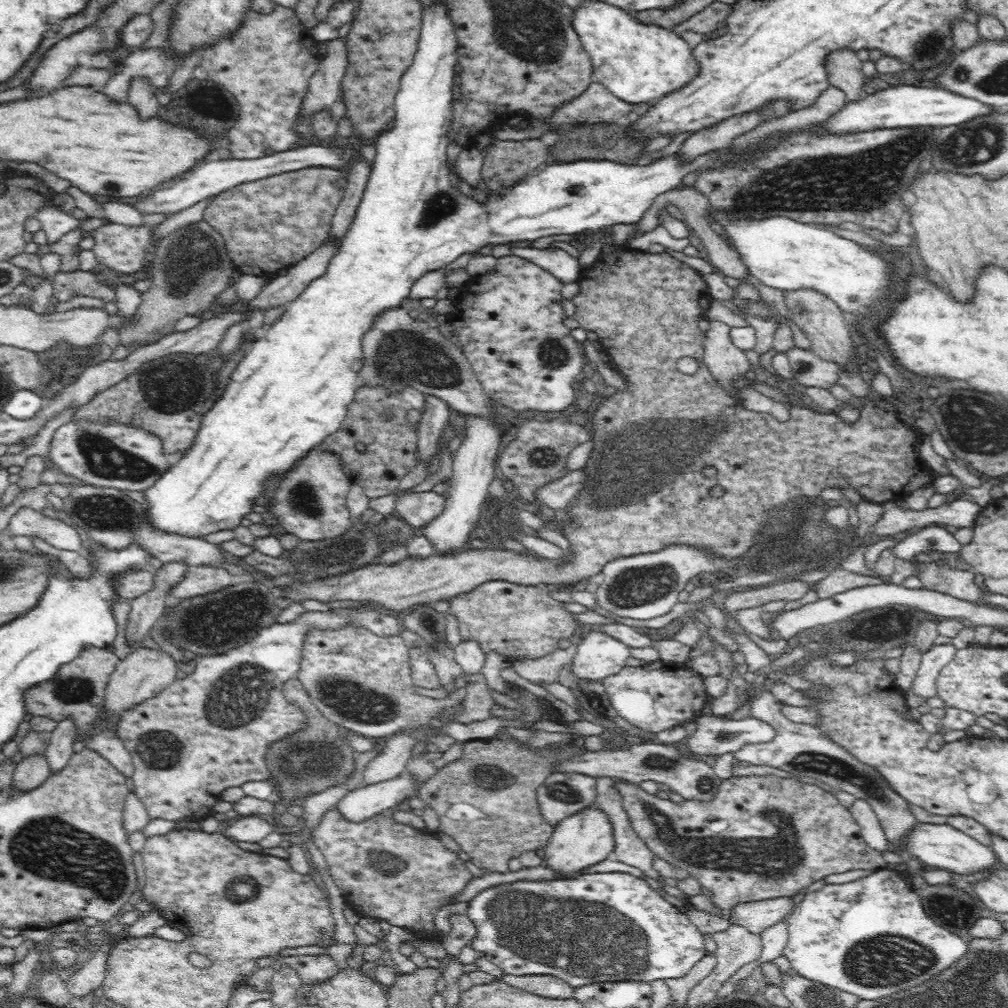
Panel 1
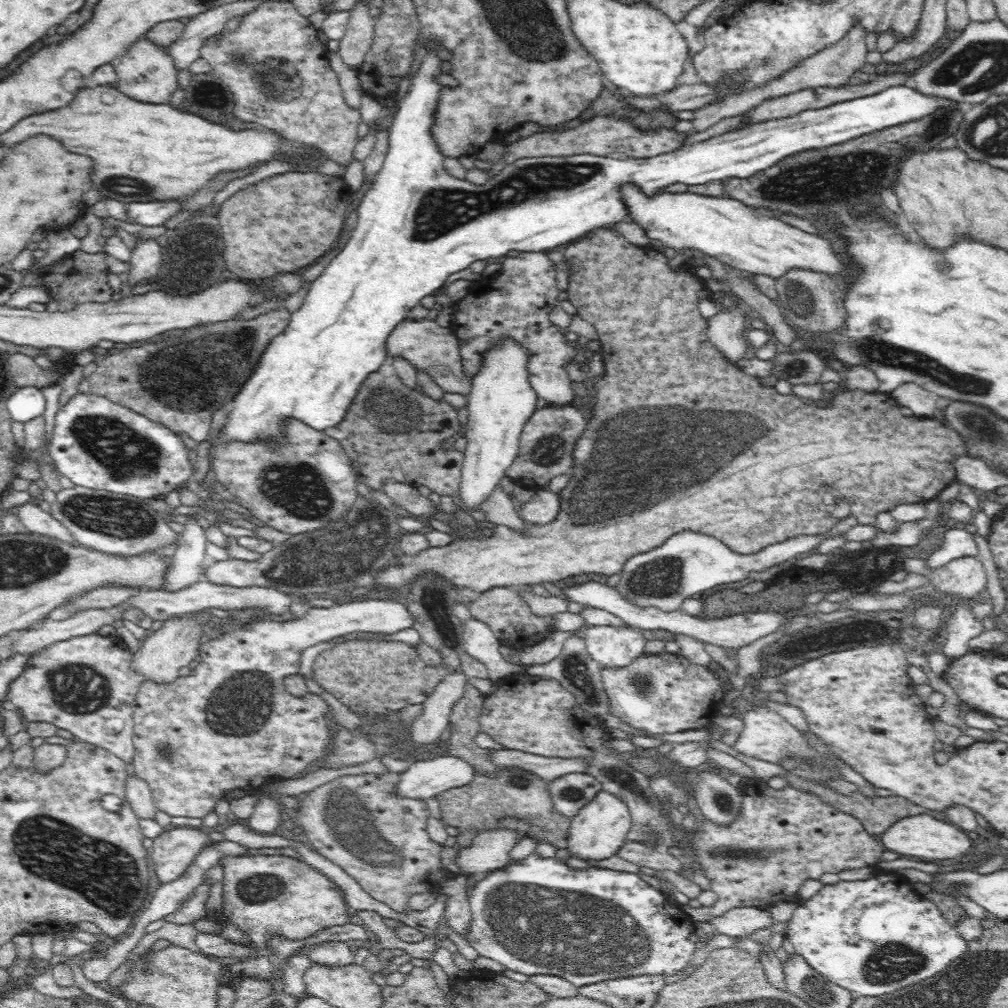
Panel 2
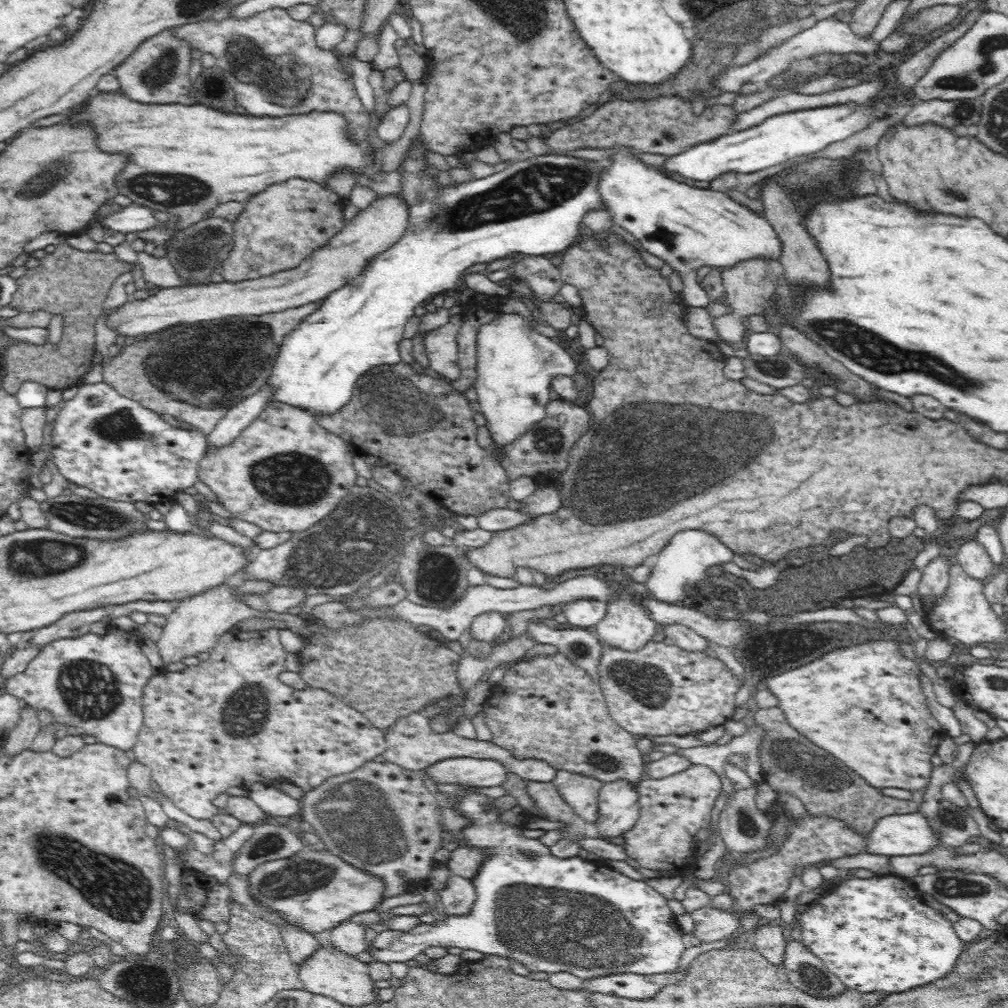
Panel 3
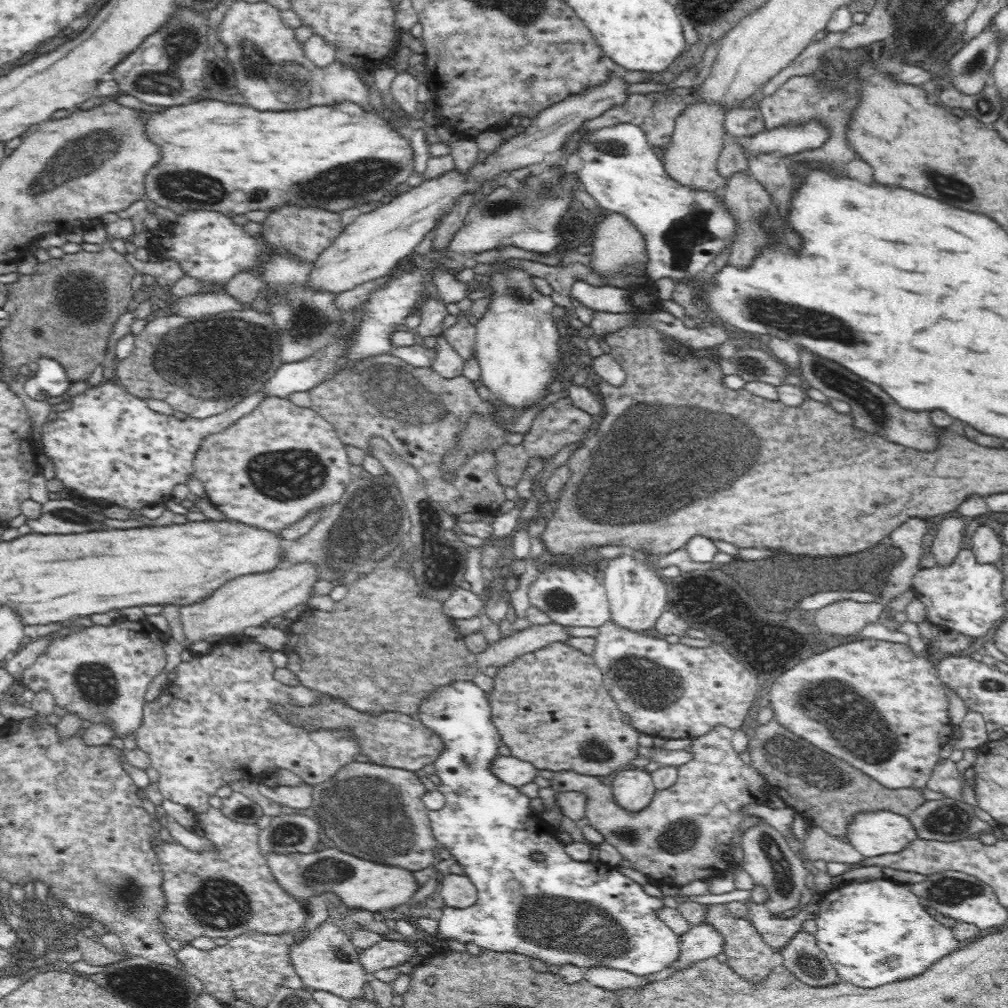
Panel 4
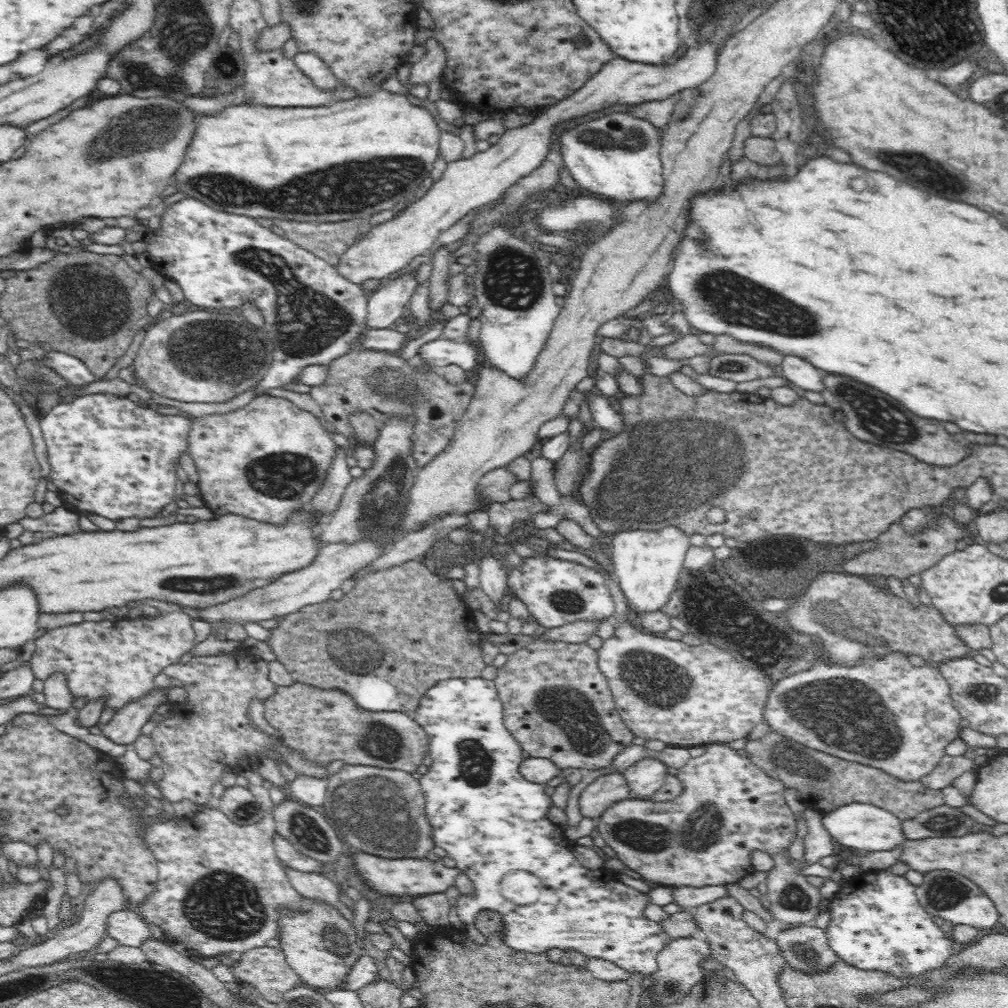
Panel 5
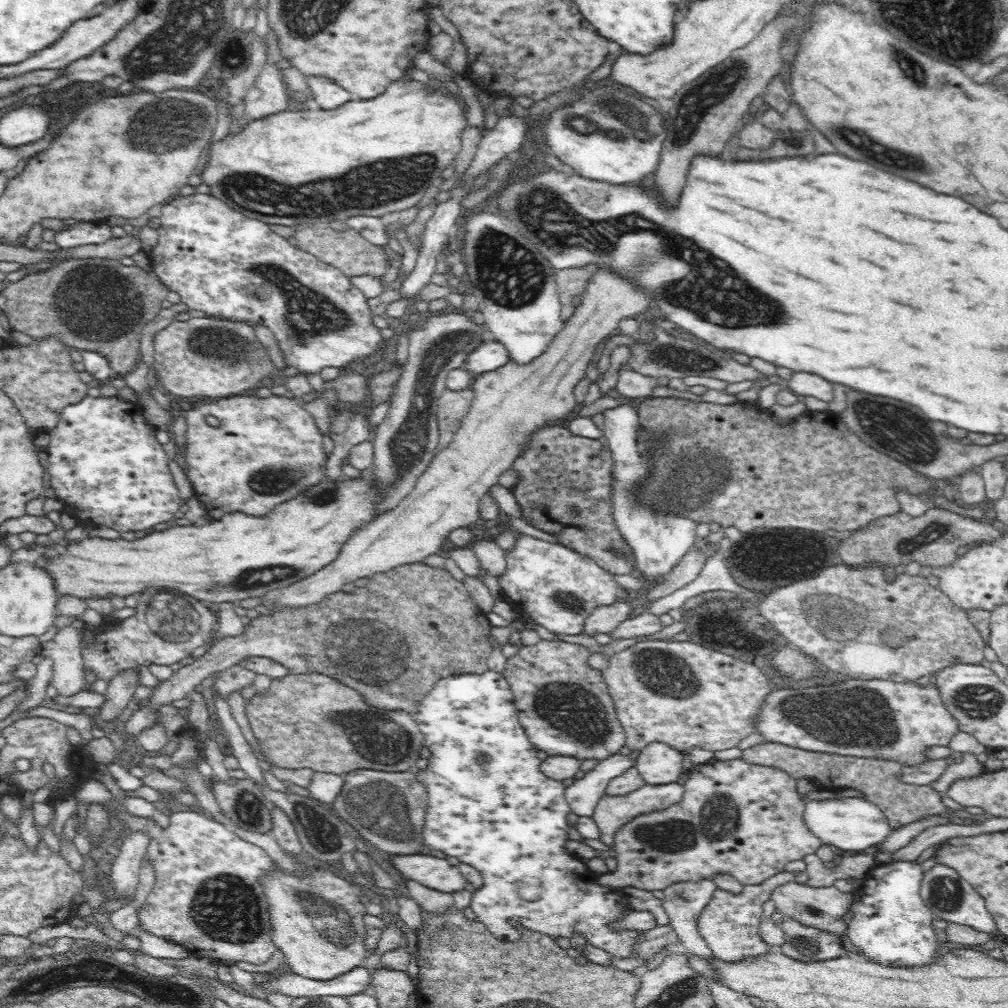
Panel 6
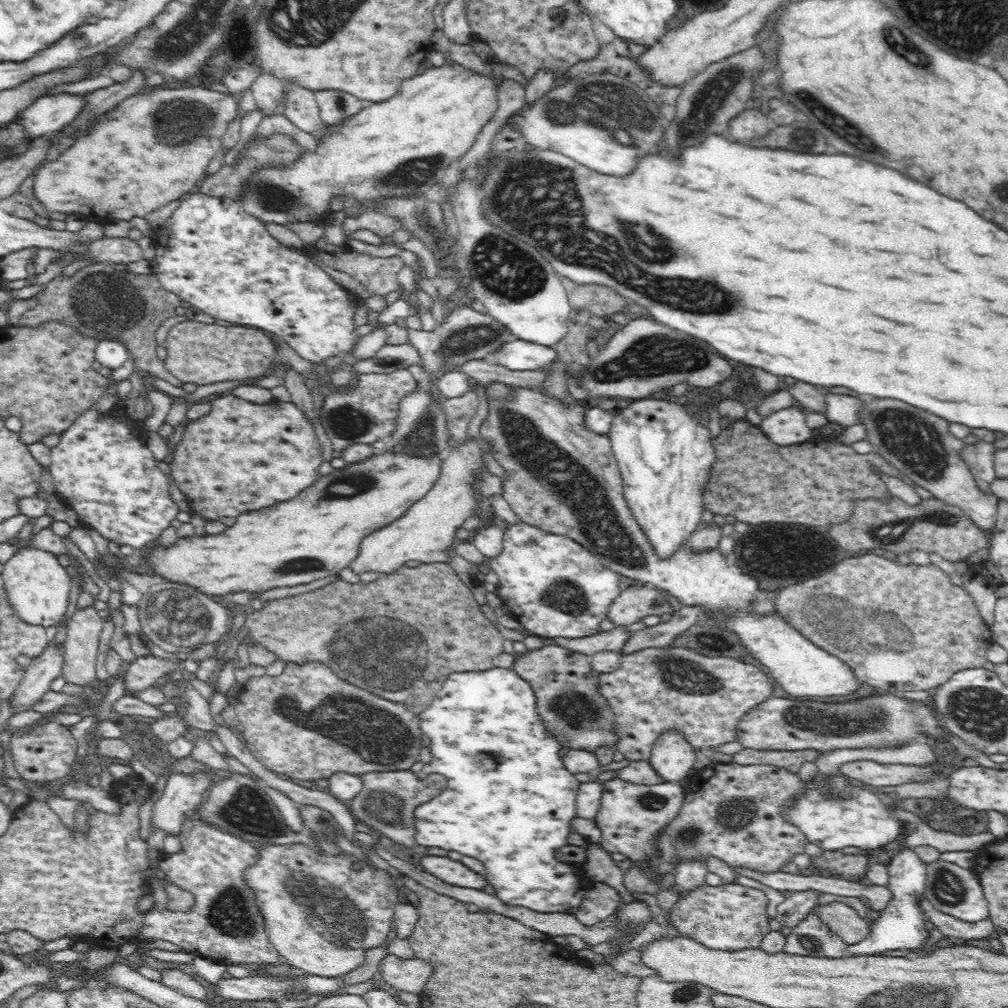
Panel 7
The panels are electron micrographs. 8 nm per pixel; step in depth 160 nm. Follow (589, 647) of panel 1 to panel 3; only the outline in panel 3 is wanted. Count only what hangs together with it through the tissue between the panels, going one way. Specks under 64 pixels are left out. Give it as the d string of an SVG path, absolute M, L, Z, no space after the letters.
M614 580L607 581L606 585L610 587L606 615L595 628L591 628L591 631L602 644L612 644L622 650L634 652L651 640L651 637L657 632L656 627L659 623L653 620L647 604L645 604L646 598L636 593L634 588L629 588L620 581Z

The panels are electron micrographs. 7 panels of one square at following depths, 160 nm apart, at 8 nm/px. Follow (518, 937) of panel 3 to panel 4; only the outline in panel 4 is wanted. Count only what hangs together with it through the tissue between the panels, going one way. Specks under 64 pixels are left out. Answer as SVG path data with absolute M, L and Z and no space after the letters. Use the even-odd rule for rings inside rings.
M472 679L468 682L454 682L450 686L440 686L436 688L428 698L424 698L424 702L420 704L420 714L416 715L420 721L424 723L424 728L428 728L436 735L440 735L444 741L444 750L440 752L439 756L434 762L434 774L440 778L440 784L437 784L438 790L444 795L445 805L440 810L429 810L429 819L432 822L433 837L436 838L438 846L442 846L458 861L458 864L464 869L466 875L477 889L477 902L475 905L456 908L444 907L442 918L439 920L439 931L437 936L432 935L432 938L420 938L421 940L433 944L437 940L460 940L460 942L474 942L482 949L493 950L496 952L509 952L524 954L526 957L532 959L542 960L548 965L563 966L566 964L574 964L578 967L589 968L594 966L610 967L618 970L624 970L637 976L648 976L657 972L661 972L669 968L676 962L680 956L680 937L660 919L658 911L664 907L661 898L654 898L648 896L642 889L642 886L630 879L624 874L617 872L615 868L610 868L608 865L601 862L577 862L567 856L565 846L558 841L556 836L556 829L547 825L545 821L536 814L536 811L530 807L532 798L520 791L519 787L512 786L502 782L491 769L491 764L496 757L499 757L498 742L500 741L500 734L493 724L491 717L491 704L487 699L487 693L481 687L478 687ZM535 853L544 855L544 860L538 861L533 859ZM520 882L522 888L520 890L513 890L514 884ZM384 940L360 954L360 963L365 974L371 975L384 970L392 970L401 963L409 962L410 957L417 954L412 944L404 944L398 940Z

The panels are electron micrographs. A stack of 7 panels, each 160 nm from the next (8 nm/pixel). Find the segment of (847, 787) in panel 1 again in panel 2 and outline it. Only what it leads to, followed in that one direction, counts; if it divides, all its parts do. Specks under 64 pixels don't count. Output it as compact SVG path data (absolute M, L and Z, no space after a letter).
M760 707L749 710L743 716L743 729L738 740L732 745L738 754L766 760L766 762L776 763L784 756L793 756L794 758L804 758L808 761L815 761L817 764L833 766L832 761L819 755L818 751L813 750L806 741L804 733L798 731L784 717L781 717L773 709Z

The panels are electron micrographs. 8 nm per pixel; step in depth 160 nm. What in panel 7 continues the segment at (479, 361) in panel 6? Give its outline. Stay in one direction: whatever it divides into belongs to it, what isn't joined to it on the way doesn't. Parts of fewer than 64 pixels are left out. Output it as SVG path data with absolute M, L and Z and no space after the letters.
M516 339L500 347L489 359L509 370L532 370L533 372L546 368L558 358L555 347L544 347L536 343L528 343Z

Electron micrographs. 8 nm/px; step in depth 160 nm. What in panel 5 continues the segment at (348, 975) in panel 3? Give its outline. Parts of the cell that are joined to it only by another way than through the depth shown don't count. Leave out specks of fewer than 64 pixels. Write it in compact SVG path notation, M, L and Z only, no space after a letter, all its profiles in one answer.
M281 909L277 937L287 964L300 977L301 983L317 986L321 992L340 988L346 974L352 970L353 964L363 953L356 932L346 934L334 924L324 924L320 920L314 920L310 916L310 911Z

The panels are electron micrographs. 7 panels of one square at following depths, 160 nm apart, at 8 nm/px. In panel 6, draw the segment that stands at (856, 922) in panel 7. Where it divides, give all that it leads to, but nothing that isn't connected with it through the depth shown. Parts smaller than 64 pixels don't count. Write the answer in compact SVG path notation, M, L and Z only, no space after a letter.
M788 882L788 884L778 886L771 896L771 900L776 903L776 909L785 918L797 920L806 926L825 930L838 936L845 929L843 916L853 903L852 894L838 891L834 886L811 888L810 886L805 886L804 883L795 882Z

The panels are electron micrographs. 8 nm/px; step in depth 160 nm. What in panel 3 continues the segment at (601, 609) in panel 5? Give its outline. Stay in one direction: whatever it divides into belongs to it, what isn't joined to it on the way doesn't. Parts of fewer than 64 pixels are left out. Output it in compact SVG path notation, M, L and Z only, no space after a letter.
M580 598L558 604L560 612L564 613L566 622L571 628L595 628L606 615L607 603L591 598Z

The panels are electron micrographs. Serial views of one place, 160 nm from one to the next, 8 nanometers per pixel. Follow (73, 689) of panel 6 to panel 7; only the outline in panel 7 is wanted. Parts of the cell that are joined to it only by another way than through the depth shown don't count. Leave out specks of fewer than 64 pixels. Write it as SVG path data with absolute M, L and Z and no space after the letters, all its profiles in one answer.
M95 606L76 610L68 620L68 632L63 641L65 648L62 672L68 683L81 689L96 680L96 658L104 630L104 620Z

